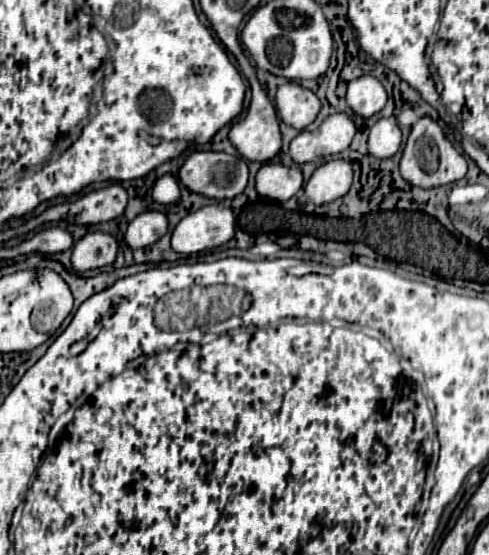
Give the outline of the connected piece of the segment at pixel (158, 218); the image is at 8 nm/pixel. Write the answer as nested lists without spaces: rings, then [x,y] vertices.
[[[146,210],[138,214],[124,234],[130,248],[144,248],[158,242],[168,230],[168,218],[162,212]]]

